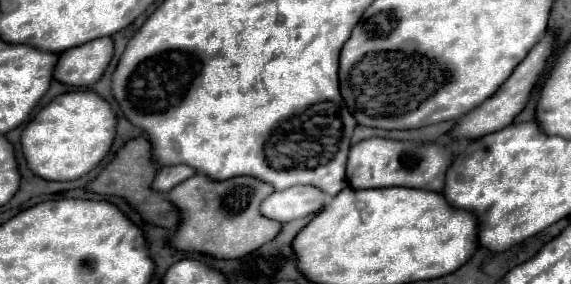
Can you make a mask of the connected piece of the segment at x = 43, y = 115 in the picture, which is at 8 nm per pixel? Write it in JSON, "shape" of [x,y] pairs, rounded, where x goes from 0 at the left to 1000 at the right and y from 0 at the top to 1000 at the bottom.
{"shape":[[[123,320],[91,349],[39,461],[39,532],[53,602],[84,637],[126,637],[161,602],[196,525],[207,412],[172,327]]]}

